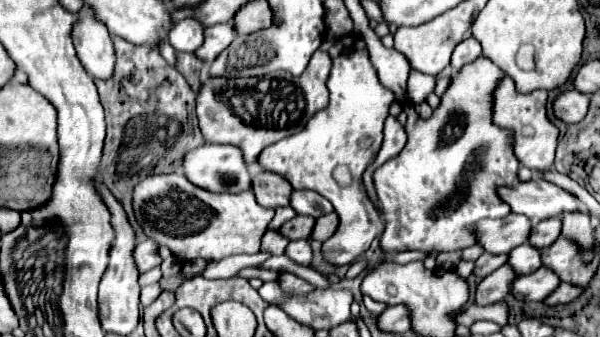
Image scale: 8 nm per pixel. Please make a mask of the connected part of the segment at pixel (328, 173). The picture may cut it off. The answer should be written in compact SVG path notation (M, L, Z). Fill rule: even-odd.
M357 35L341 37L329 49L329 55L333 59L329 75L329 105L315 113L301 133L263 149L257 163L265 171L287 177L293 189L311 189L331 201L339 215L339 229L323 243L321 251L329 265L343 267L351 265L361 253L365 253L371 241L383 231L379 209L361 189L361 175L381 147L383 121L389 115L389 105L397 97L379 83L367 55L367 45Z

